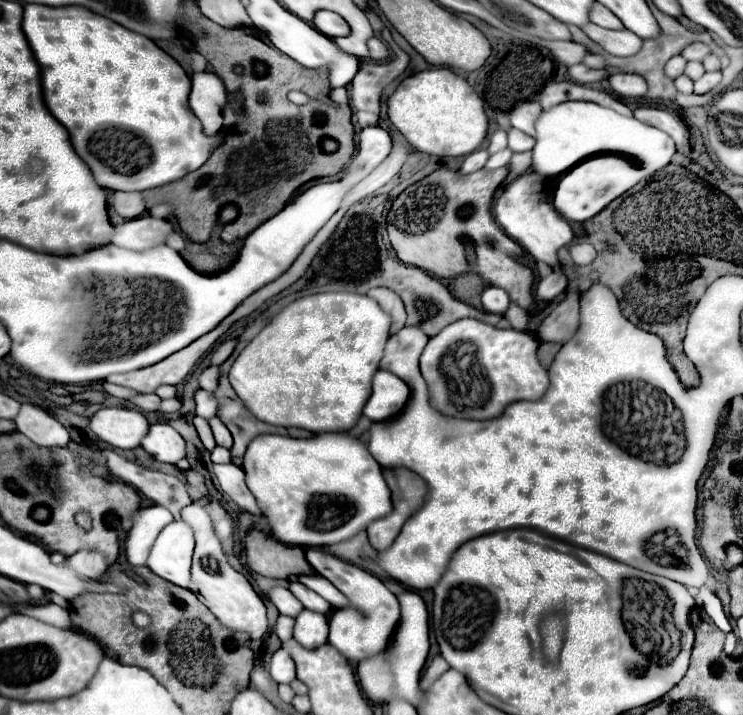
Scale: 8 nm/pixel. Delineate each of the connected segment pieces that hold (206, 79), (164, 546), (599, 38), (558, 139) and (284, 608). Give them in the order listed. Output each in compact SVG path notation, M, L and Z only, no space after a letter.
M199 72L199 74L193 74L191 76L191 94L189 94L189 106L193 110L193 114L201 120L203 124L203 132L207 136L213 136L217 132L221 132L223 128L223 106L227 102L227 90L223 86L223 80L213 74L213 72Z
M183 520L171 522L155 540L147 566L161 578L189 588L195 536Z
M591 22L585 24L585 28L581 30L611 56L633 56L641 50L641 44L643 44L643 40L631 30L615 32L615 30L607 30Z
M563 102L559 106L553 106L539 116L535 130L537 144L533 148L531 168L533 172L547 176L559 176L561 172L567 172L581 160L595 154L633 156L639 158L641 164L649 162L649 174L655 174L665 168L675 154L675 144L669 134L635 118L621 116L619 112L605 106L597 106L595 102Z
M281 586L273 588L273 590L267 594L267 598L269 598L269 600L277 606L277 610L279 610L281 614L285 614L285 616L295 618L295 616L303 610L303 604L301 604L287 588L281 588Z

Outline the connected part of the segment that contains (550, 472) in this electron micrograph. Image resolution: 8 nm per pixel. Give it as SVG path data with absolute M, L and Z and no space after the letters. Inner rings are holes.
M595 282L587 292L581 294L579 328L561 346L553 364L549 366L551 384L545 396L533 402L531 400L513 402L499 418L493 420L485 422L449 420L433 412L427 398L427 384L419 372L419 356L427 340L429 338L423 334L421 328L409 328L409 326L401 328L397 334L389 338L385 346L385 356L381 360L381 368L399 376L405 384L409 384L413 392L411 400L407 402L407 406L399 416L389 418L385 422L375 422L371 424L369 430L371 432L369 452L373 452L373 458L383 468L397 468L397 466L409 468L429 484L429 496L423 508L419 508L411 516L411 520L407 520L393 546L385 552L379 552L377 562L391 578L409 588L433 588L437 580L443 576L449 556L465 540L507 528L537 528L543 534L605 554L633 568L671 578L689 588L701 588L709 582L709 574L713 576L713 566L703 558L695 538L697 482L709 462L709 454L715 444L727 402L705 400L705 396L701 396L697 388L683 388L677 372L667 360L667 352L661 338L625 320L615 294L605 284ZM637 376L653 376L651 386L665 392L673 400L675 408L681 408L687 430L687 448L683 452L683 458L671 466L653 466L651 462L643 462L641 458L631 456L627 450L611 442L599 428L595 420L597 404L593 404L593 412L589 412L589 396L597 392L599 398L601 384L609 384L609 380L613 380L613 384L617 384L617 380L637 380ZM667 528L675 528L681 544L685 544L687 550L693 554L693 564L687 564L687 568L659 566L645 554L645 542L653 534L663 532Z

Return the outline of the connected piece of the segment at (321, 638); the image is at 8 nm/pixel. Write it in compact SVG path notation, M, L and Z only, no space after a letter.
M303 610L295 618L295 630L293 632L295 632L293 638L301 646L305 646L305 648L319 648L321 644L327 642L327 634L329 634L327 616L319 614L319 612Z

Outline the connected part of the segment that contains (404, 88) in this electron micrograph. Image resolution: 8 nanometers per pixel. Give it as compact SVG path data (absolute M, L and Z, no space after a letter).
M429 68L405 78L387 100L389 120L409 140L409 144L425 154L433 156L467 156L481 146L487 136L487 114L483 98L467 84L465 78L453 74L449 68Z

